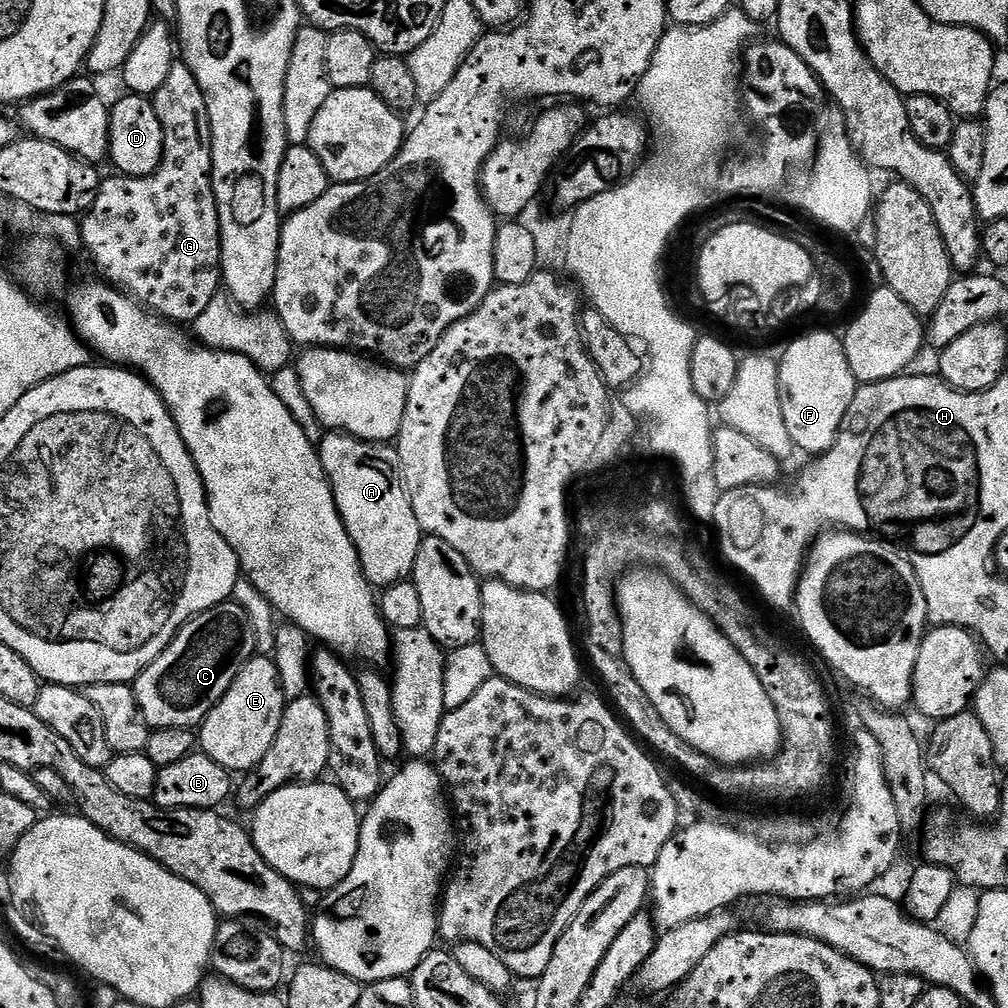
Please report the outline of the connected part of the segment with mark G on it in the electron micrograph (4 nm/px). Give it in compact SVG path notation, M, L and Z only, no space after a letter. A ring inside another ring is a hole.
M176 62L166 77L164 83L156 94L151 97L154 110L158 110L158 122L162 122L162 134L164 135L164 157L158 166L158 170L149 176L137 176L135 178L115 178L116 180L101 179L100 189L94 198L94 202L89 206L88 211L83 213L78 224L78 236L84 239L84 248L92 255L94 263L100 267L100 272L105 281L113 288L120 289L124 295L136 301L142 308L147 308L149 312L177 325L188 326L192 321L214 302L216 296L222 292L222 273L220 270L220 219L218 218L218 206L216 205L216 195L212 185L212 127L210 126L210 114L206 106L206 98L202 86L198 86L198 78L188 69L188 65L183 62Z

